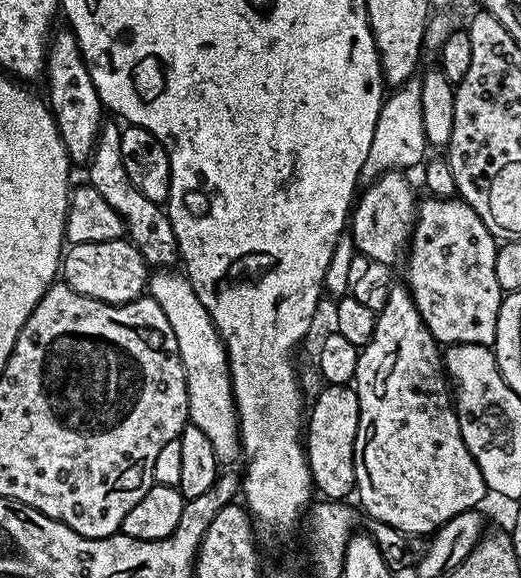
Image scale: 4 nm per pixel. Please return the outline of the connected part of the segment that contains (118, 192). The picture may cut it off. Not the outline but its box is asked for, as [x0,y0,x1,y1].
[87,121,179,267]

